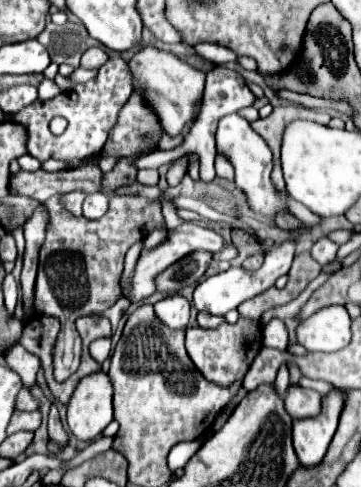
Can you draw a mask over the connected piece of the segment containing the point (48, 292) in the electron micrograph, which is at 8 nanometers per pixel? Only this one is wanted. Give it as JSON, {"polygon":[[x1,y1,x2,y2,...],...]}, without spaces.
{"polygon":[[50,197,48,201,50,221,46,229,46,241,40,249,34,309,38,313,58,317,62,323,54,347,54,377,64,381,80,365,82,343,74,331,74,321,82,315,104,313,122,297,120,275,124,269,126,251,152,231,162,229,166,223,160,201,148,201,144,197,110,197,106,215,96,221,70,215,56,199,60,197]]}

